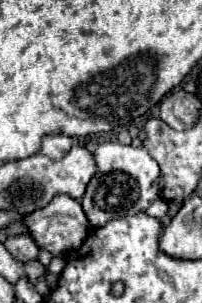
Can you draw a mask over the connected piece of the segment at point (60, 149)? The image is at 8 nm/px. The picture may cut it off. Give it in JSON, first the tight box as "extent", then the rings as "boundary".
{"extent":[41,135,73,159],"boundary":[[[45,135],[41,153],[51,159],[63,159],[73,145],[73,139],[67,135]]]}

